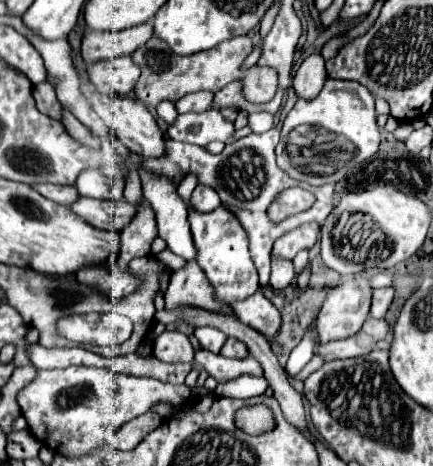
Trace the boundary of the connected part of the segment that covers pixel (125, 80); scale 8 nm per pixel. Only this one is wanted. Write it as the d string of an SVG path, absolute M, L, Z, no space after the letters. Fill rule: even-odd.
M118 56L114 60L98 60L88 66L88 76L94 88L102 94L130 94L140 78L140 68L132 56Z

